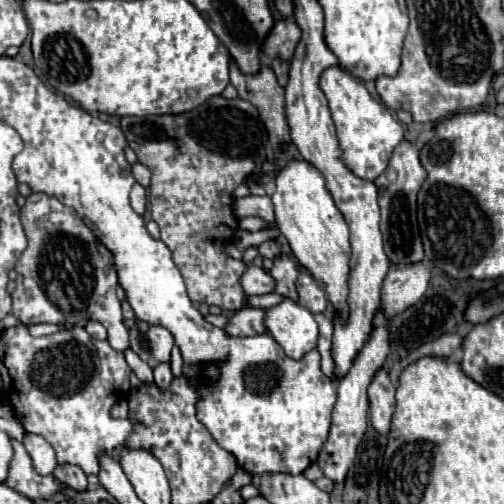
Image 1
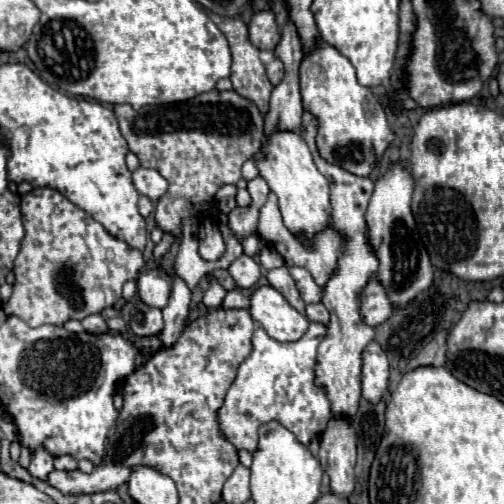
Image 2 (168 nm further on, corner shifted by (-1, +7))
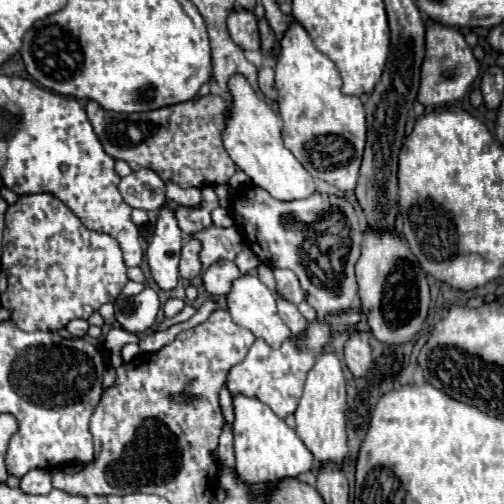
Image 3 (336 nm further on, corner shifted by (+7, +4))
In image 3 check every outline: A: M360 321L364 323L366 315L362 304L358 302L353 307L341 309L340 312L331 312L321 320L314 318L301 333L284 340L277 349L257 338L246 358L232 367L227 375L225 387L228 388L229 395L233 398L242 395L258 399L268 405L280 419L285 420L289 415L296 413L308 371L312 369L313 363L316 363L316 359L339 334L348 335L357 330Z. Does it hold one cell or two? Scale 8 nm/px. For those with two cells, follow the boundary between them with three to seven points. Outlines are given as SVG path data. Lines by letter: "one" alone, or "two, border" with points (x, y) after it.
A: one

